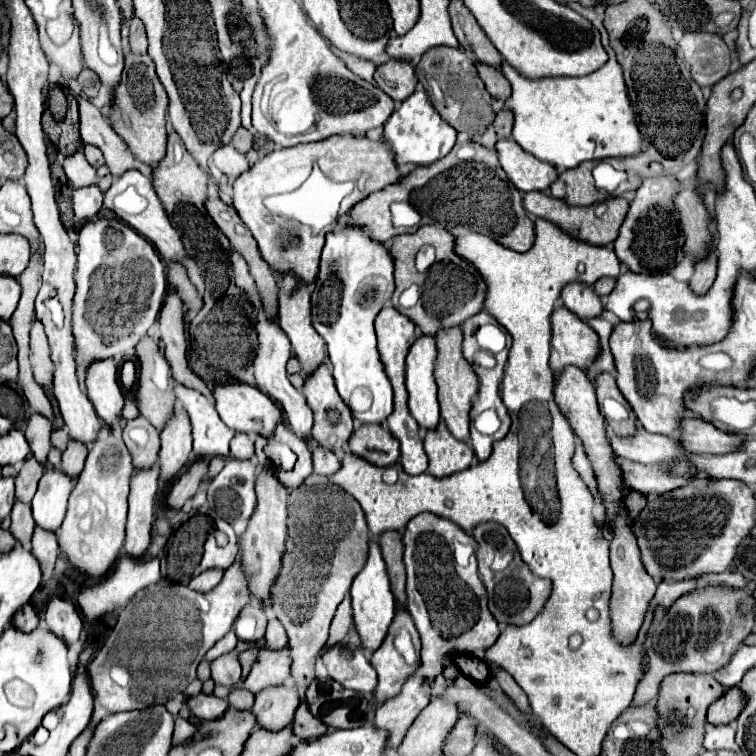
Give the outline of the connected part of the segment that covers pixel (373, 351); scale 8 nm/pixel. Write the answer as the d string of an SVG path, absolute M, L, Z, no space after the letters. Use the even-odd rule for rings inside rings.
M340 228L338 232L330 232L326 236L326 246L322 250L322 260L320 260L320 272L318 272L316 288L312 292L312 322L318 334L326 340L328 358L334 366L332 372L342 400L350 406L352 416L364 424L382 424L386 416L392 412L392 386L384 372L384 364L376 348L376 332L374 332L374 318L394 292L392 272L394 272L394 260L388 248L380 242L370 240L364 230Z

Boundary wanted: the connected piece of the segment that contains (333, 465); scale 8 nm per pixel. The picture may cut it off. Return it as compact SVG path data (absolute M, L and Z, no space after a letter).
M316 446L312 450L312 462L314 462L314 474L322 476L330 476L340 468L340 460L336 458L336 454L322 446Z

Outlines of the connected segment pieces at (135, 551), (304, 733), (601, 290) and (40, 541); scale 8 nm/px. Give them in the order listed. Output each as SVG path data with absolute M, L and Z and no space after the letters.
M160 466L142 468L134 472L130 480L128 496L128 524L126 524L126 544L124 552L128 556L142 556L150 546L150 528L156 514L156 496L158 496L158 478Z
M302 702L300 708L296 710L296 718L294 718L292 728L294 728L294 734L302 740L316 740L316 738L324 736L324 732L328 732L328 726L324 726L318 718L314 718L308 712L306 702Z
M600 278L600 280L594 284L594 292L596 292L598 296L606 296L606 294L610 294L610 292L614 290L614 286L616 286L616 278Z
M34 528L32 552L38 558L44 576L52 576L54 562L58 558L58 536L56 536L56 532L48 532L44 528Z

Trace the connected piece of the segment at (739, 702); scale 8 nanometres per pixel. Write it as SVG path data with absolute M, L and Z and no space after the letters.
M732 688L726 690L726 694L722 698L718 698L716 702L710 704L708 708L708 716L706 720L710 724L728 724L732 720L736 720L736 716L742 712L744 708L744 694L740 694L740 688Z

